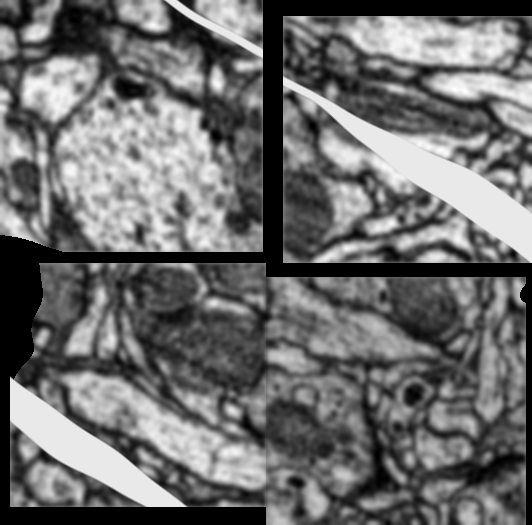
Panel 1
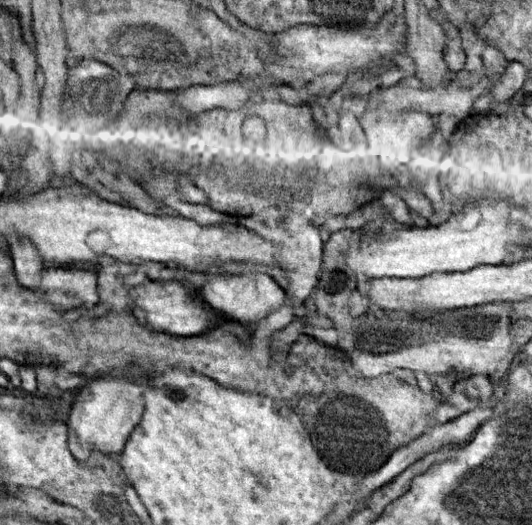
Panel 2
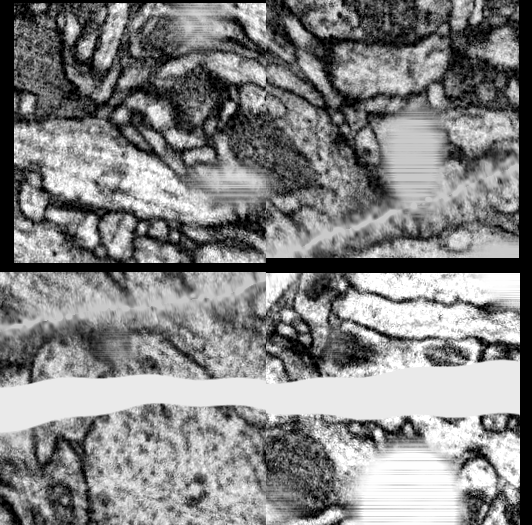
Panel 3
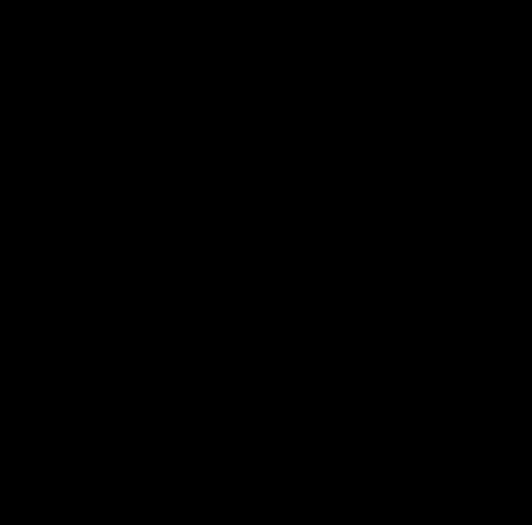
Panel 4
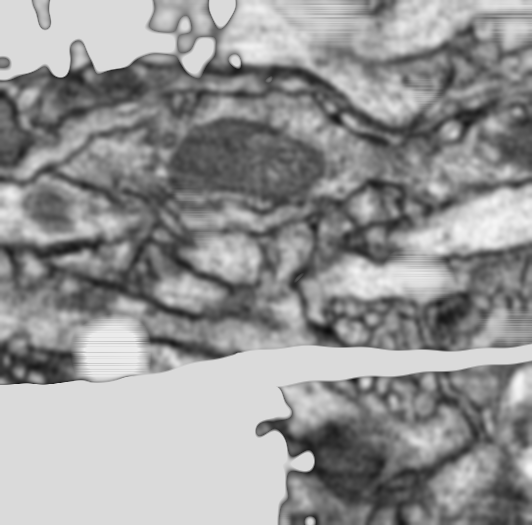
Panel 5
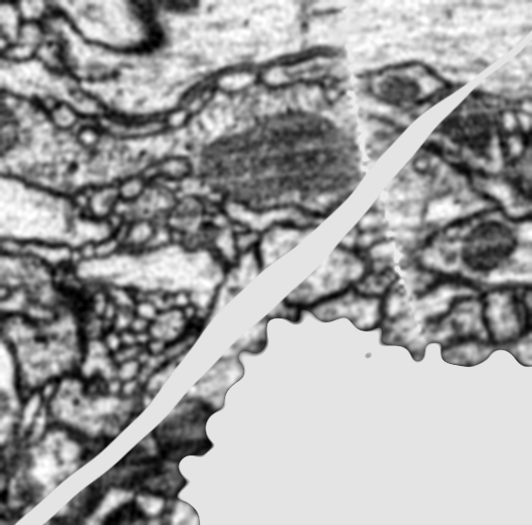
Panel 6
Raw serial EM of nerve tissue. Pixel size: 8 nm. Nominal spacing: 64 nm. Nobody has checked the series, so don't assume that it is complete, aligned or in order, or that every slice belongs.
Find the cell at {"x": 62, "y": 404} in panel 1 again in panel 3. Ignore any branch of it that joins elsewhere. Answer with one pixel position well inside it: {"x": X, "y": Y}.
{"x": 34, "y": 202}

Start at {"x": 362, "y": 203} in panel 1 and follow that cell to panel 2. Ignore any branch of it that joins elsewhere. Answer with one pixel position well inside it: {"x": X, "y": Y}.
{"x": 359, "y": 422}

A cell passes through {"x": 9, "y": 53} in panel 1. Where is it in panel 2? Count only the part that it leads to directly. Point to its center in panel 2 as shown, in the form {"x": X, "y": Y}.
{"x": 46, "y": 376}

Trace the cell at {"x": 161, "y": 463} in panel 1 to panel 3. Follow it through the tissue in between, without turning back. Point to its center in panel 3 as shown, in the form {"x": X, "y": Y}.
{"x": 159, "y": 230}

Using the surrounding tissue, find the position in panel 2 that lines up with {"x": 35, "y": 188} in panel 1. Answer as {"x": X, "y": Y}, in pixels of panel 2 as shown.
{"x": 119, "y": 516}

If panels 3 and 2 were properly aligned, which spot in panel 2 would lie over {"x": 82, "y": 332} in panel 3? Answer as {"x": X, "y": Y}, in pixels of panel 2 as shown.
{"x": 107, "y": 385}

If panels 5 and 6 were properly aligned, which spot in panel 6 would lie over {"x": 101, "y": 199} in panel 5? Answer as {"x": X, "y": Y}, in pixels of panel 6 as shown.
{"x": 438, "y": 236}

